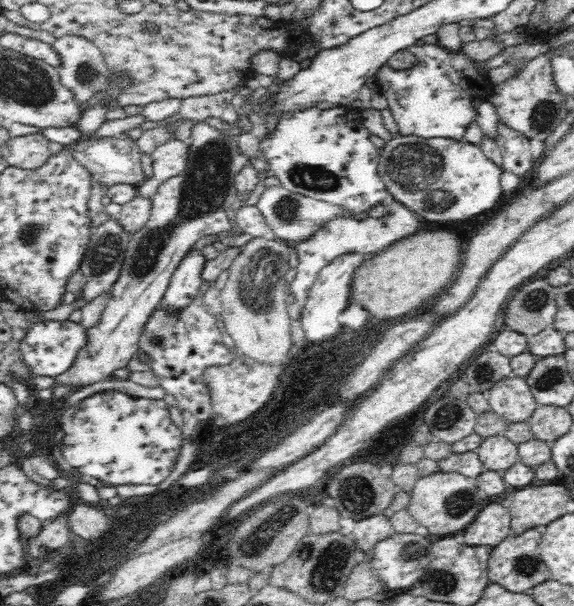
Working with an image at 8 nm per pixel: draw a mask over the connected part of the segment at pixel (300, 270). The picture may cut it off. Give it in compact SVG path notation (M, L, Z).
M394 200L388 206L388 212L385 216L379 218L364 216L358 219L346 215L336 215L328 222L321 224L309 237L292 243L292 250L298 256L298 266L296 266L296 272L289 284L290 294L295 296L288 303L288 312L292 315L292 320L300 319L308 291L314 284L320 270L328 263L342 254L361 254L362 256L376 254L382 248L394 244L396 240L413 235L414 230L418 228L419 221L414 213Z

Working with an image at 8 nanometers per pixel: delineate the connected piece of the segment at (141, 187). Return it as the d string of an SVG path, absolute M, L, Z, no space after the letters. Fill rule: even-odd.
M174 137L155 148L150 154L152 176L137 186L137 194L148 196L151 200L162 183L186 170L190 151L189 141L182 137Z

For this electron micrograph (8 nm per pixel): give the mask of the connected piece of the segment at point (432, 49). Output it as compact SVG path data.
M420 41L402 52L413 54L414 63L410 68L394 69L390 63L384 63L375 74L376 89L387 99L399 127L398 134L464 140L470 124L478 120L480 104L489 100L493 91L488 68L472 59L464 48L452 52L439 42Z

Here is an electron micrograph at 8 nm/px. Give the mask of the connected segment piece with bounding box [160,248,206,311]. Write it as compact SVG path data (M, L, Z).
M200 248L188 249L187 255L180 261L171 276L161 306L175 311L186 306L192 300L202 282L202 270L206 266L206 258Z

